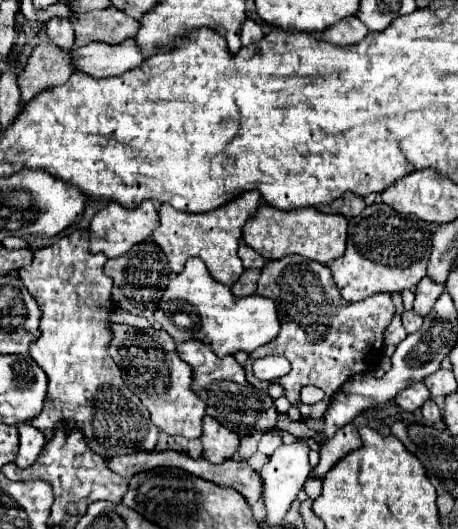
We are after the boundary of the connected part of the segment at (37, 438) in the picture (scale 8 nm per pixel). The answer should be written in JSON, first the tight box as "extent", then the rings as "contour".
{"extent":[16,420,46,468],"contour":[[[28,420],[16,424],[16,428],[18,428],[18,434],[20,434],[20,450],[18,450],[16,464],[20,468],[26,468],[38,458],[38,454],[40,454],[46,440],[44,440],[42,432],[36,430],[32,426],[32,422],[28,422]]]}

